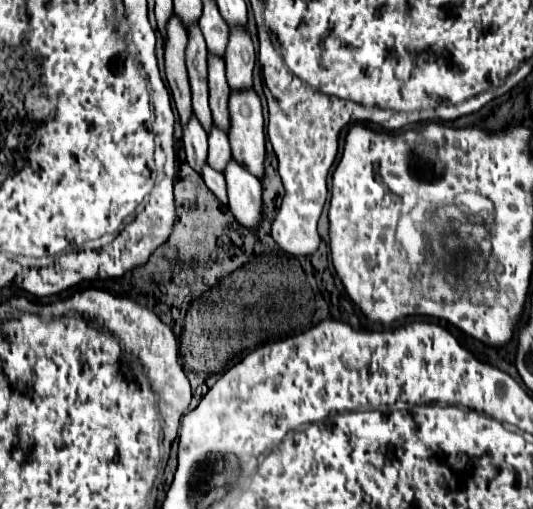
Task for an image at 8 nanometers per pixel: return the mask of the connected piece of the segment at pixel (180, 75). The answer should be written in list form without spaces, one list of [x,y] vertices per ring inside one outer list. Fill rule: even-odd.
[[[171,17],[167,25],[167,43],[165,43],[165,73],[167,81],[177,105],[177,113],[181,125],[185,125],[191,117],[191,93],[189,93],[189,77],[185,69],[185,41],[187,33],[181,27],[177,17]]]

